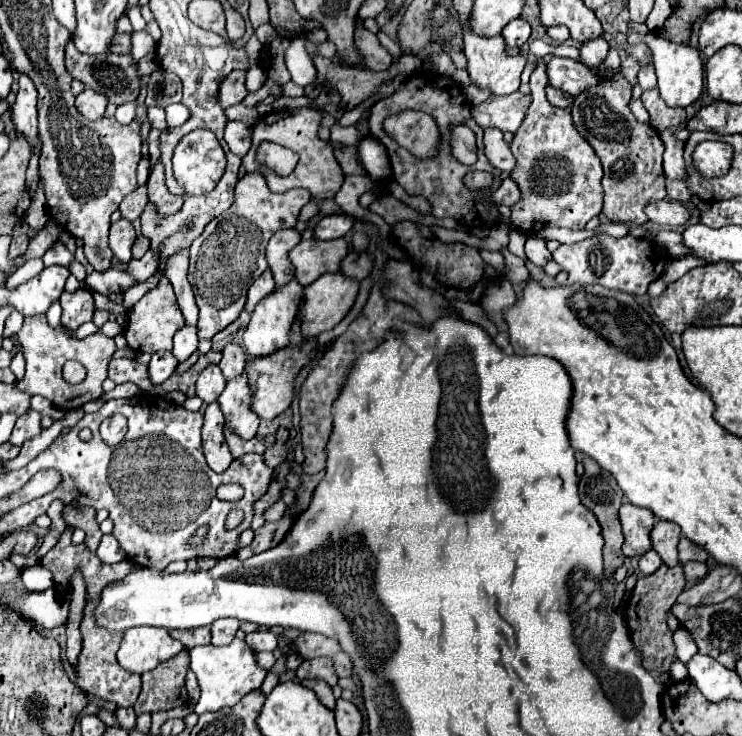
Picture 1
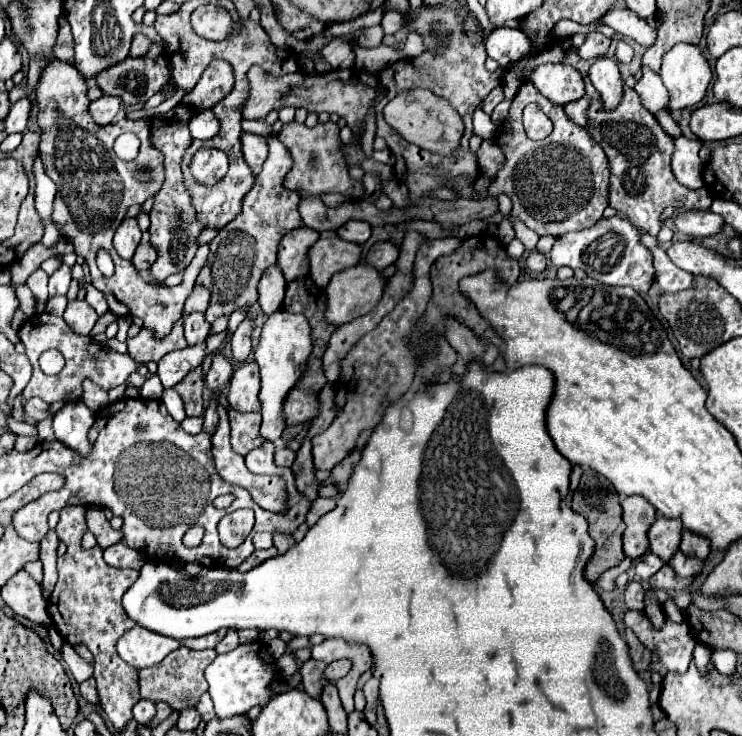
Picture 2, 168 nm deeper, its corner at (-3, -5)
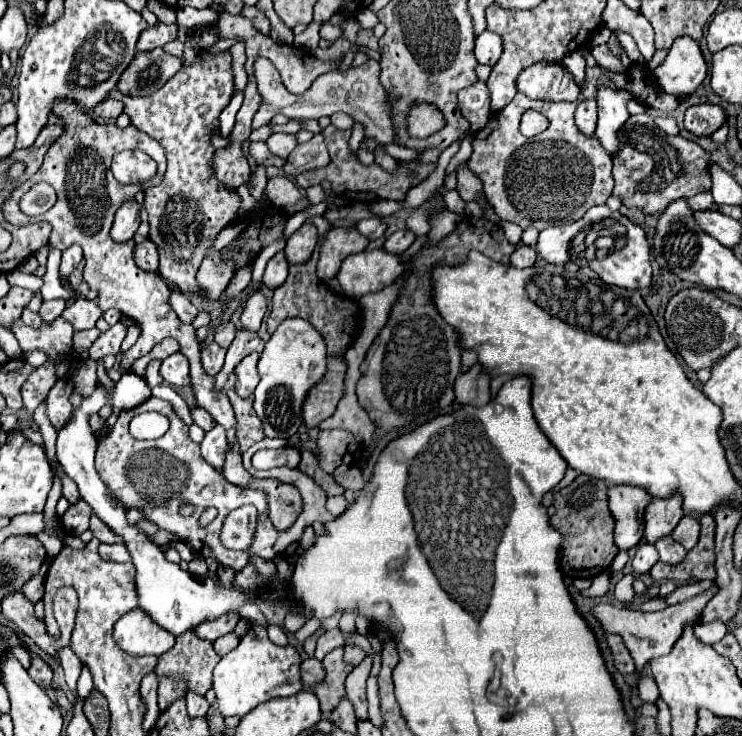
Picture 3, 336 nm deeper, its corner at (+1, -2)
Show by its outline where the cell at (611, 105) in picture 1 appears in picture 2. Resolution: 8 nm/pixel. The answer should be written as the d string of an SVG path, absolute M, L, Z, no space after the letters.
M584 77L586 93L590 95L588 107L588 133L604 149L610 161L610 207L616 209L624 219L628 219L640 231L650 233L652 237L660 231L660 215L666 207L680 211L688 209L708 209L712 197L706 189L690 191L682 187L670 169L670 155L674 151L674 141L668 133L662 131L660 123L652 113L640 105L640 97L634 89L624 85L624 95L616 111L604 111L600 103L600 93Z

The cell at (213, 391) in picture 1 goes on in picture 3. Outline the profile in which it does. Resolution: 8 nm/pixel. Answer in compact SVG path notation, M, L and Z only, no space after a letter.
M216 342L206 344L202 348L202 366L204 366L206 374L216 376L216 372L220 372L220 368L224 364L224 356L226 356L226 350L220 348Z

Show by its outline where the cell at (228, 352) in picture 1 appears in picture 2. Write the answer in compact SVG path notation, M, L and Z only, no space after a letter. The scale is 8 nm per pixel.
M244 319L240 323L240 327L234 331L232 335L232 357L236 363L242 363L246 361L246 357L250 355L252 351L252 345L250 345L250 331L252 331L252 323L248 319Z

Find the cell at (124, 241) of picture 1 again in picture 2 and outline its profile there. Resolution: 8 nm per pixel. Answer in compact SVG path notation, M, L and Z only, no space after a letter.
M124 219L120 223L120 227L116 229L116 235L114 235L114 249L118 251L118 255L122 259L132 259L138 243L140 243L140 237L142 237L142 231L138 229L138 223L136 219Z

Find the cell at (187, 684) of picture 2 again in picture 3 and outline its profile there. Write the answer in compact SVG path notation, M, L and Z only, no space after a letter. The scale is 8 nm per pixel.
M188 630L176 638L172 650L162 654L156 664L158 678L188 678L188 690L206 694L212 688L212 670L220 662L212 642L198 638L194 630Z

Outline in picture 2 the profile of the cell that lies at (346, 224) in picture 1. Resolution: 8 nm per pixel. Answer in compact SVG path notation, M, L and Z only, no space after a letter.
M348 221L344 223L344 227L340 227L336 231L336 235L340 239L346 239L346 241L354 241L354 243L366 243L368 237L370 237L370 231L368 231L368 221Z

